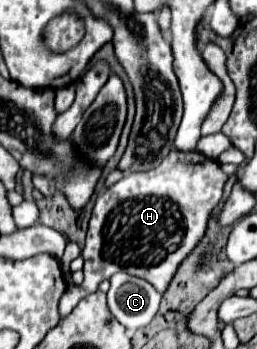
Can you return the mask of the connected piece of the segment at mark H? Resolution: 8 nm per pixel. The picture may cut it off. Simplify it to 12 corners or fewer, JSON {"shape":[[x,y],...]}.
{"shape":[[172,152],[98,196],[84,282],[126,272],[164,294],[228,176]]}

